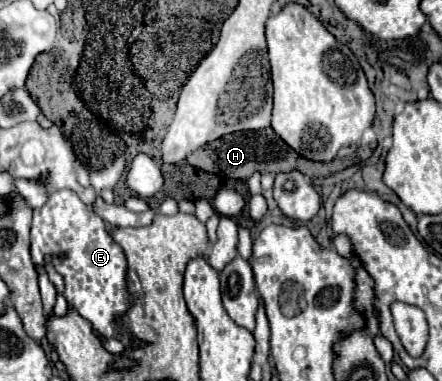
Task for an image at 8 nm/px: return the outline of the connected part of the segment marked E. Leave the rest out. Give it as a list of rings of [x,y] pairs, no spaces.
[[[73,190],[53,192],[49,202],[33,210],[31,226],[31,256],[35,266],[45,264],[45,256],[53,258],[53,268],[63,276],[63,296],[85,320],[91,322],[105,338],[129,340],[133,348],[147,344],[133,334],[127,334],[119,320],[133,304],[133,294],[127,288],[127,258],[121,246],[107,232],[105,220],[87,204],[79,200]]]

